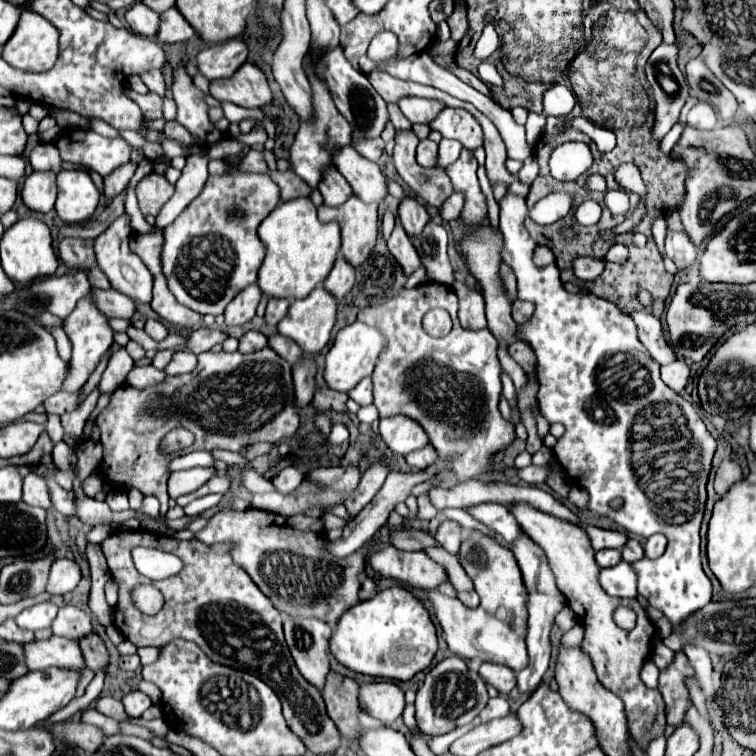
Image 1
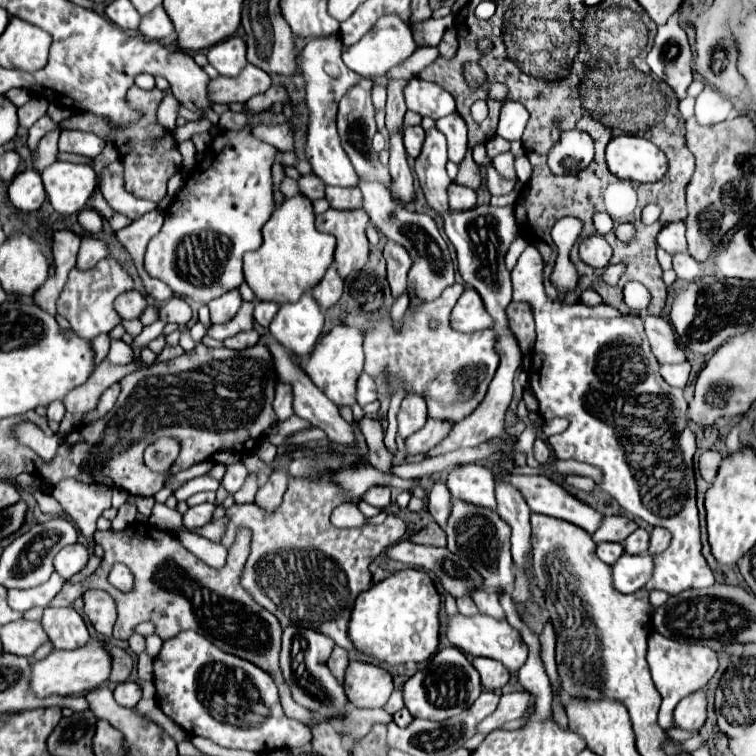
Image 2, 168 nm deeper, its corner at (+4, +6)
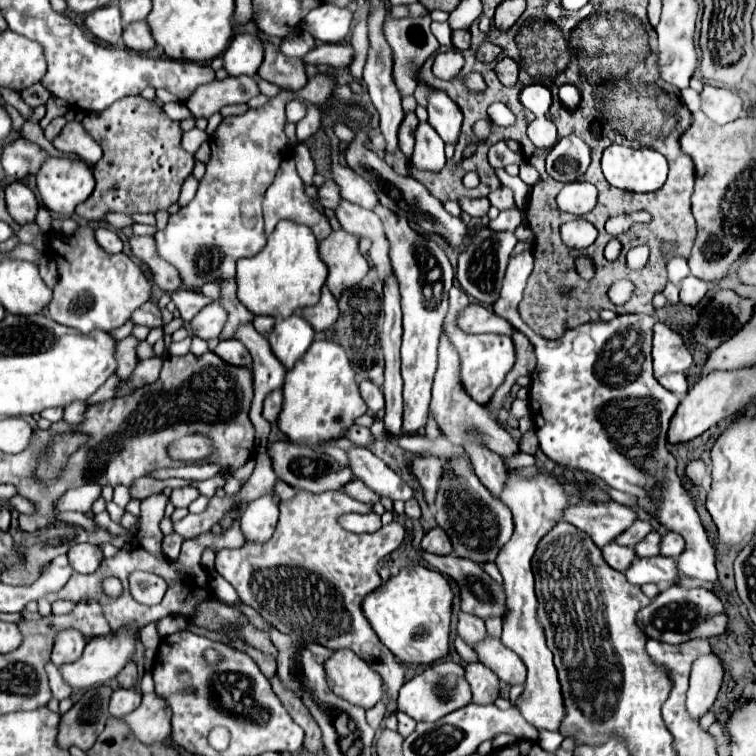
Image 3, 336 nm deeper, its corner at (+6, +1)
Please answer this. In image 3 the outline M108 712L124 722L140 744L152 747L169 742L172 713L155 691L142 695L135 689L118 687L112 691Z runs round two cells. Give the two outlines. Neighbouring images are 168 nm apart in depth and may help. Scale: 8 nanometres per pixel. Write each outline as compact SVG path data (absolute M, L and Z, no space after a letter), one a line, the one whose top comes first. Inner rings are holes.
M118 687L112 691L108 704L110 717L120 719L120 717L136 710L141 705L142 693L135 689L126 689Z
M154 691L142 695L141 705L120 717L120 720L127 725L128 731L140 744L152 747L169 742L172 733L171 717L171 710Z

